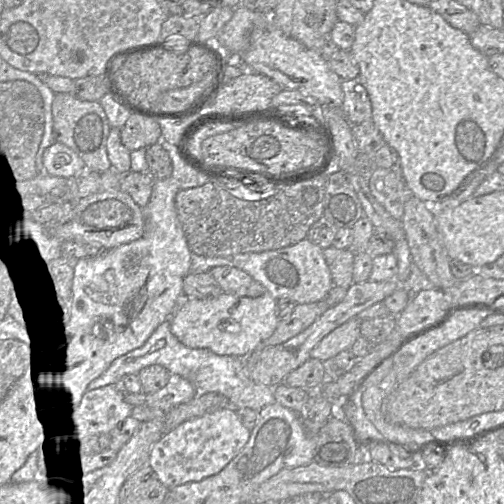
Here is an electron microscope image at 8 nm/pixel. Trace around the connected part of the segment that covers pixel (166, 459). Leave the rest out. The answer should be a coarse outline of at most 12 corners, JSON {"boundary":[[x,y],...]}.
{"boundary":[[234,409],[167,431],[148,465],[168,489],[219,473],[251,431]]}

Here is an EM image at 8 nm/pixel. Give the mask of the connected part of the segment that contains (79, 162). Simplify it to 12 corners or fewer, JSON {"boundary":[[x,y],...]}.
{"boundary":[[55,142],[42,155],[45,172],[74,177],[87,171],[83,160]]}

